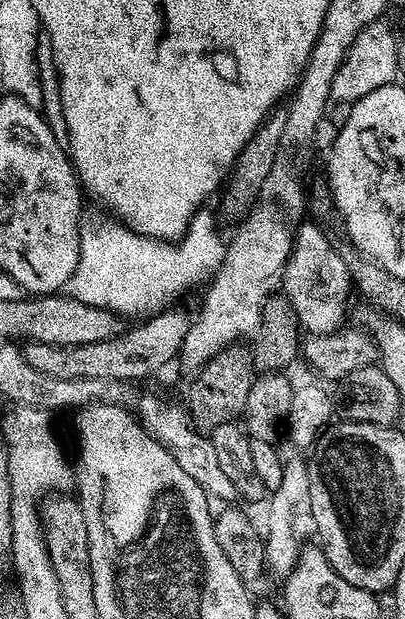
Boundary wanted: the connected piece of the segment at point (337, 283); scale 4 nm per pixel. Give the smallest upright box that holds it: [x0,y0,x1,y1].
[287,223,349,336]

